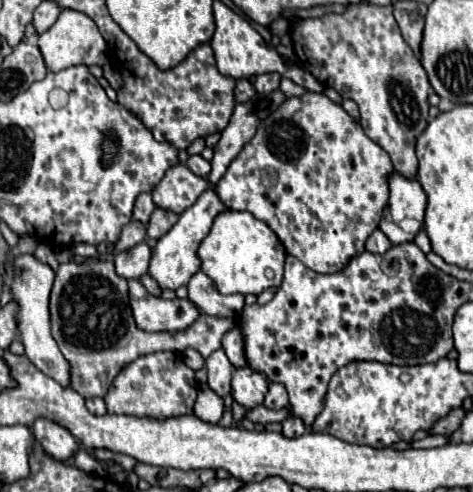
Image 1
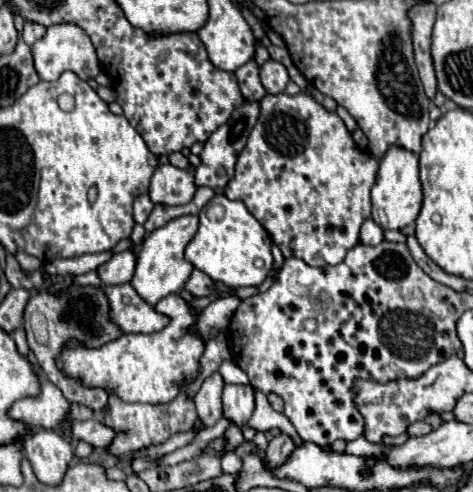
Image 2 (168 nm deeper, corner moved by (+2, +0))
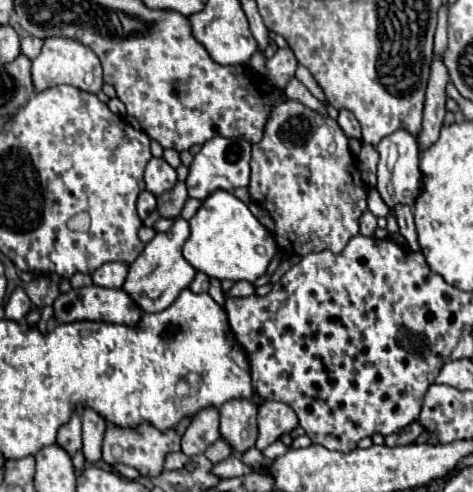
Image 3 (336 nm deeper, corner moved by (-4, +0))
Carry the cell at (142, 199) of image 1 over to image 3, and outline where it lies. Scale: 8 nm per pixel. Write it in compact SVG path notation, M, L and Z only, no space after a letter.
M142 191L138 197L138 215L140 219L146 219L152 211L156 211L156 197L150 191Z

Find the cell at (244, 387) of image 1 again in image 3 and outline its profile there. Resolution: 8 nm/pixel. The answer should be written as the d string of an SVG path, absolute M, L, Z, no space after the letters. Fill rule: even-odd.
M230 399L220 407L220 433L238 453L244 453L256 441L256 415L258 415L258 407L250 399ZM246 427L250 427L252 433L248 439L242 439L242 431Z

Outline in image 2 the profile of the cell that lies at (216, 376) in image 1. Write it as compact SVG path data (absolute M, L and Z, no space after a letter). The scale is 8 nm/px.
M214 373L208 379L204 379L200 391L194 397L196 413L204 427L216 425L216 421L222 417L222 401L220 401L222 387L224 387L224 381L220 373Z

